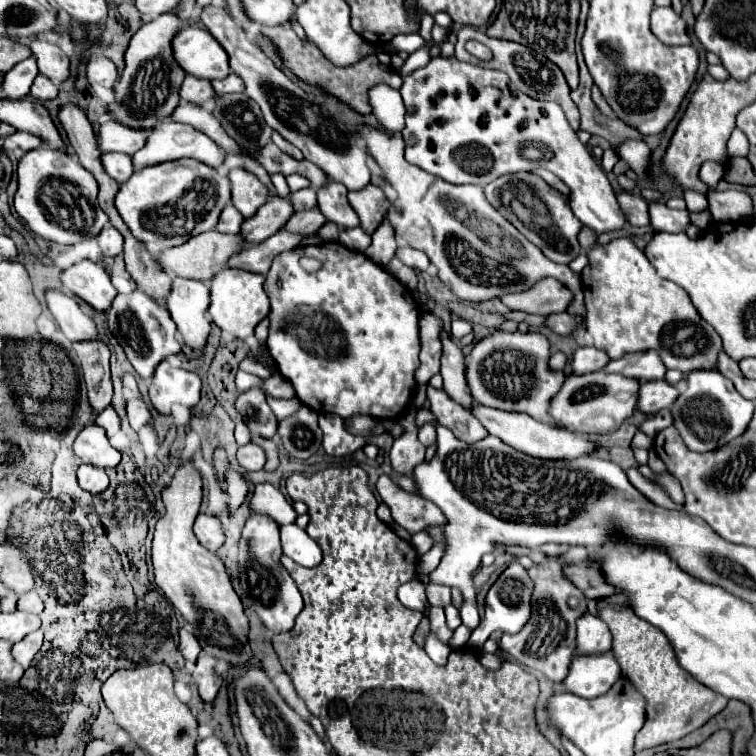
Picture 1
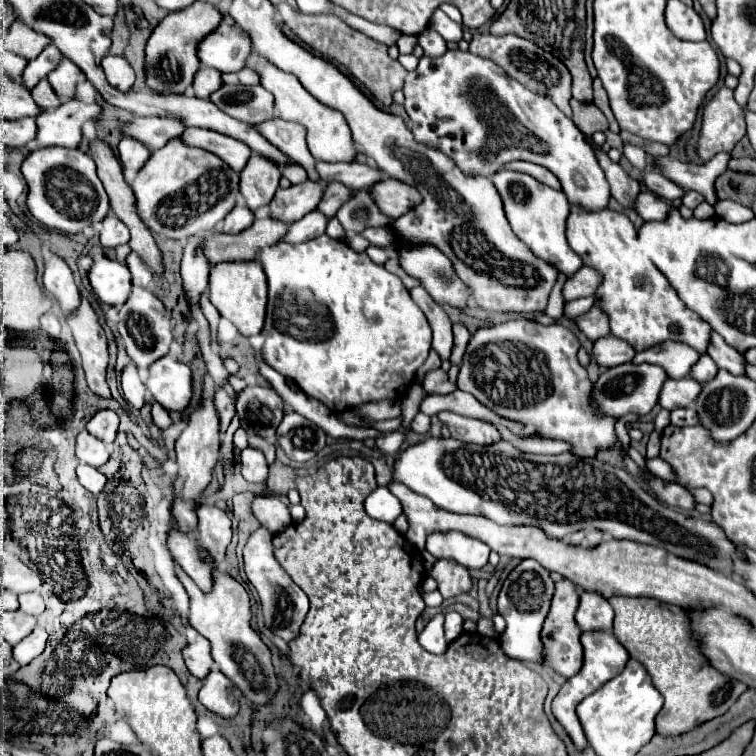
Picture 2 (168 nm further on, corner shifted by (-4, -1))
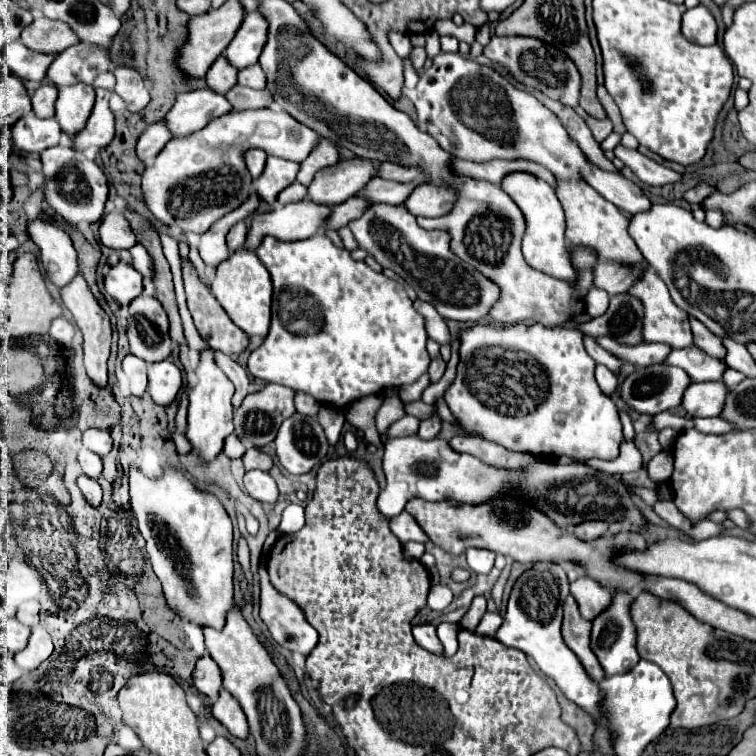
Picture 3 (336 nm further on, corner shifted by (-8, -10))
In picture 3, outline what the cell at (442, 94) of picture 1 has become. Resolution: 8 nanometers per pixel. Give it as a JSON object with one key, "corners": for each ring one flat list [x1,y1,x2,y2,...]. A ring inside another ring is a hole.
{"corners":[[439,53,433,59,433,65,419,77,419,83,409,97,417,109,417,125,457,159,475,163,487,163,491,159,529,159,547,167,561,181,577,179,581,177,581,169,589,167,587,157,569,137,563,123,559,123,559,117,549,111,535,95,517,89,495,69,473,59,463,59,459,53]]}

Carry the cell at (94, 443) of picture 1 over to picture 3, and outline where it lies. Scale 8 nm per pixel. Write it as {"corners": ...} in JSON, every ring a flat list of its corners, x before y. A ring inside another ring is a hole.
{"corners":[[85,447,79,451,79,465,81,465,83,473,85,473,87,477,91,477,91,479,97,479,97,477,101,475,101,471,103,471,103,461,101,461,101,457,99,457,97,453,85,449]]}

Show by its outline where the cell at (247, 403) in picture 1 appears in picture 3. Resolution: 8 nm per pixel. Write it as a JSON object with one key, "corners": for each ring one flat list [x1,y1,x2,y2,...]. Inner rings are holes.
{"corners":[[269,383,269,385,265,385,265,389,251,393,243,399,243,405,235,411,235,435,245,443,245,447,265,447,275,439,283,419,291,417,297,411,295,395,297,395,297,391,293,391,285,385]]}

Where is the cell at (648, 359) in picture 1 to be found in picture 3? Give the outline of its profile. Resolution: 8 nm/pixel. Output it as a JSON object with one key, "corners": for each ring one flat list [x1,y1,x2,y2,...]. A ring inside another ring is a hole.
{"corners":[[695,345,683,351,671,351,663,363,681,367,693,383,719,381,723,371,727,369,725,363,715,363,715,359,711,359,709,355,703,355,703,351,699,351,699,347]]}

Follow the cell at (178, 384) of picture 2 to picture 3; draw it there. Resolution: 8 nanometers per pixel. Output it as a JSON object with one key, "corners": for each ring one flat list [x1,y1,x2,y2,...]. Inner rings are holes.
{"corners":[[161,361,161,363,153,363,149,367,149,395,153,397,153,401,161,407,167,407,175,401,177,393,181,391,183,385,183,377,181,371,175,367,175,363,171,361]]}

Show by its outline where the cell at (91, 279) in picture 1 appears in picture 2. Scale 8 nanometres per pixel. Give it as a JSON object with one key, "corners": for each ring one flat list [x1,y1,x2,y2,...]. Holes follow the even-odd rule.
{"corners":[[101,258,95,262,89,270,89,282,99,300,109,306,123,304,131,292,131,274,119,260]]}

